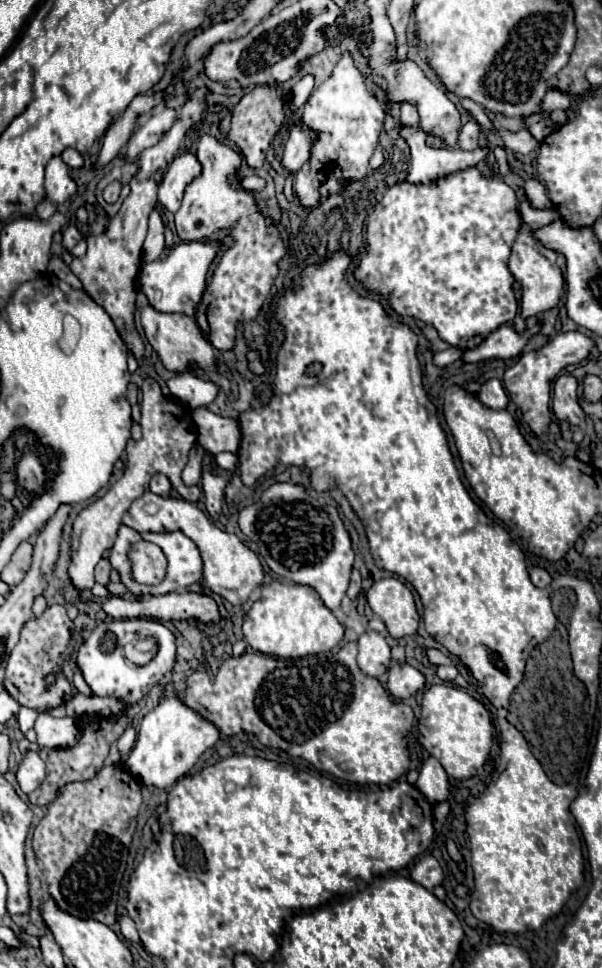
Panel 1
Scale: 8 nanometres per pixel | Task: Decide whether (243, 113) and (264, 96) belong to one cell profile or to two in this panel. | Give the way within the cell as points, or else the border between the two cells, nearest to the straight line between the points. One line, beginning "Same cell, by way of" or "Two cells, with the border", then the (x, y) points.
Same cell, by way of (255, 106)

